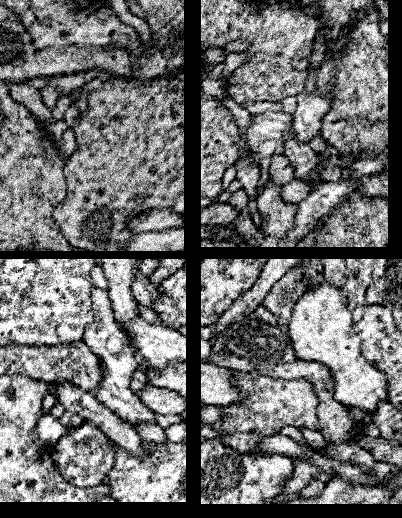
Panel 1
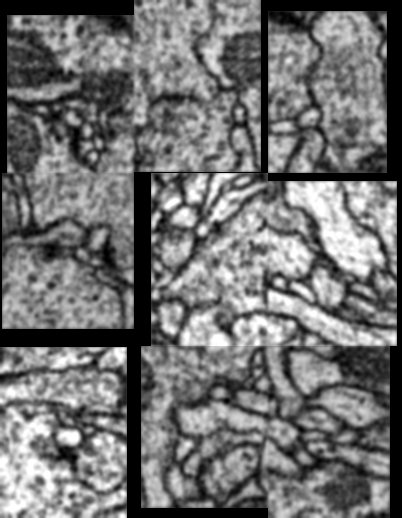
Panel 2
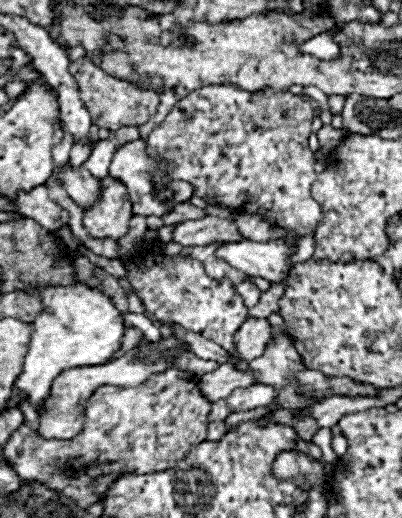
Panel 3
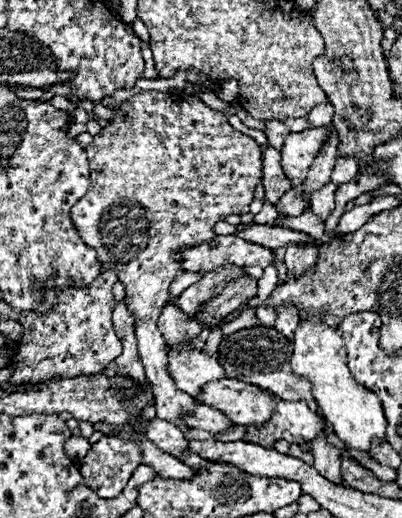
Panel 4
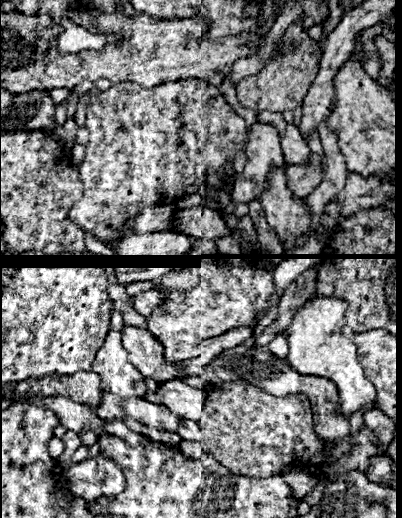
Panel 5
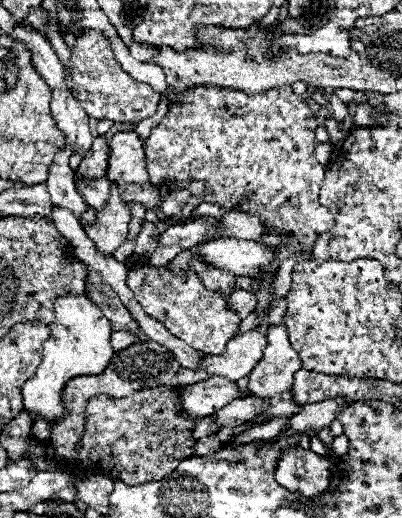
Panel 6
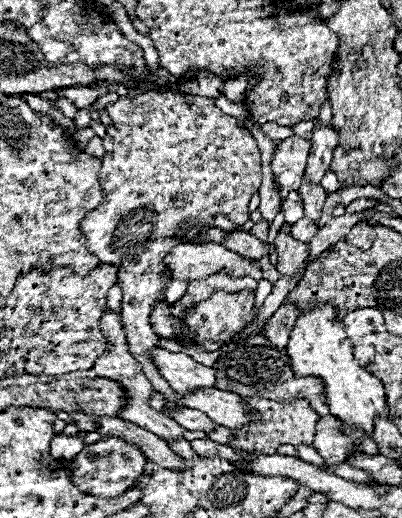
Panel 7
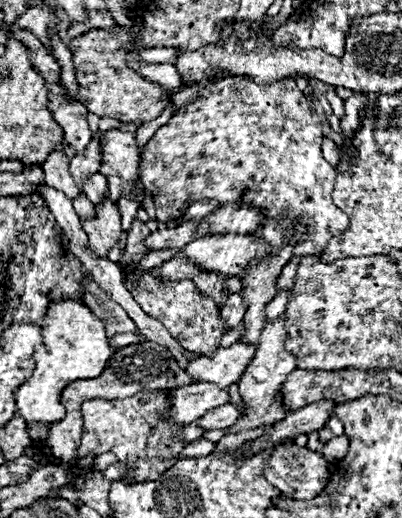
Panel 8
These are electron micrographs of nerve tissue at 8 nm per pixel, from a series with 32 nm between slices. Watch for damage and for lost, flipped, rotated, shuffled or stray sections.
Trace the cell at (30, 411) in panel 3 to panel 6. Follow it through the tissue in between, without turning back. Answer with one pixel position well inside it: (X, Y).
(40, 429)

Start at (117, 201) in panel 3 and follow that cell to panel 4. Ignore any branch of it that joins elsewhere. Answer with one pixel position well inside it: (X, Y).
(299, 258)

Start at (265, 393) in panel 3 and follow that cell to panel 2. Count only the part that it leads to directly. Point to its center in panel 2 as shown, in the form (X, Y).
(316, 419)

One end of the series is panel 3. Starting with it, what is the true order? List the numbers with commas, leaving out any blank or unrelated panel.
3, 5, 6, 8, 1, 7, 2, 4

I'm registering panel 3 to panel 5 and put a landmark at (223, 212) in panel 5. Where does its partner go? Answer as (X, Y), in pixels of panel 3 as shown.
(171, 223)

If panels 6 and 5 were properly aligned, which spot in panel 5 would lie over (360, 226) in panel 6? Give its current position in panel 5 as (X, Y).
(38, 222)

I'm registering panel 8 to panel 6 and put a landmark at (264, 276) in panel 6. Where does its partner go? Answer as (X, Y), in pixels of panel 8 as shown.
(262, 275)

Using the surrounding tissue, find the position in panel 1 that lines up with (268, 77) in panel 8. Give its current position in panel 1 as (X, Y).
(138, 79)

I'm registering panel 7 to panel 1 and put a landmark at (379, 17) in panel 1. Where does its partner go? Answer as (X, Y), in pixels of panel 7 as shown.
(395, 36)

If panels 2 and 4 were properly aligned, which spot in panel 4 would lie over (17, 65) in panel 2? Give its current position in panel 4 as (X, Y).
(17, 55)

